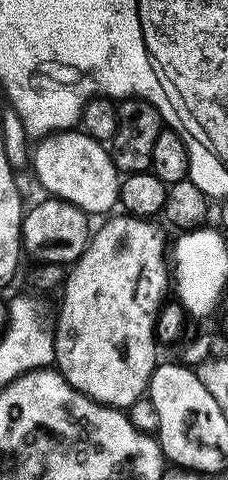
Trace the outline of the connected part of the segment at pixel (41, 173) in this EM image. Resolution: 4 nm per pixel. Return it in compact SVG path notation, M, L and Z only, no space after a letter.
M83 130L53 132L38 141L33 148L35 176L44 188L44 193L60 200L68 200L82 212L110 213L119 202L119 181L121 173L111 161L111 153L106 147Z

